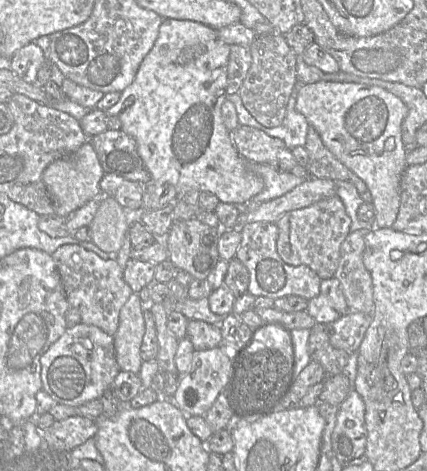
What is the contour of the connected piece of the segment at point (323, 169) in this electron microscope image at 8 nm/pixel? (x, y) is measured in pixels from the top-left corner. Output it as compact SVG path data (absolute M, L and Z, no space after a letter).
M310 125L304 147L309 156L310 177L350 182L356 187L363 202L372 202L371 193L364 181L332 154L322 142L319 133Z

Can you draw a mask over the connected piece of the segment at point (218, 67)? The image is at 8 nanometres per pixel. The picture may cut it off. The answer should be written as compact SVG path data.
M164 19L157 40L143 59L133 82L121 92L118 102L104 111L107 116L117 116L121 130L135 139L151 181L171 184L178 198L179 194L197 190L210 192L223 203L247 204L264 188L263 179L246 168L247 160L238 153L222 118L222 105L228 95L230 46L210 26L197 21Z

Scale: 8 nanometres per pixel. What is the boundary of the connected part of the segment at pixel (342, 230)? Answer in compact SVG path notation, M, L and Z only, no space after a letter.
M338 195L320 200L308 207L293 210L277 222L276 248L281 259L288 265L306 265L321 280L334 277L340 261L340 248L350 231L351 219Z

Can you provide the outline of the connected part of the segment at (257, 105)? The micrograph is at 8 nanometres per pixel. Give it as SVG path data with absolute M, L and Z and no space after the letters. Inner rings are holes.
M278 32L258 35L251 43L252 64L238 91L247 111L263 126L275 128L283 123L288 100L297 82L297 54Z

